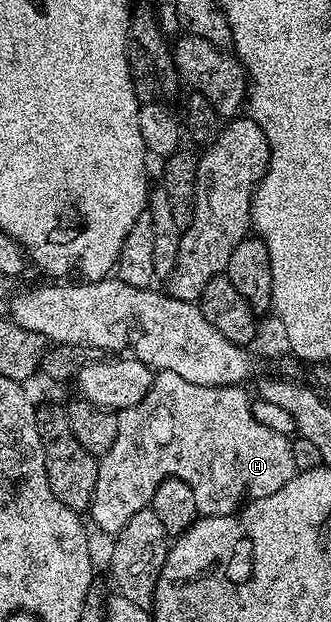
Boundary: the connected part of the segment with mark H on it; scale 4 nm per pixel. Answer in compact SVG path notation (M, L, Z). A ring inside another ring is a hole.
M157 371L144 400L132 408L117 411L116 441L106 454L98 458L96 488L92 492L88 517L104 533L117 536L136 512L149 507L151 495L148 486L146 490L146 474L179 478L188 484L202 516L232 514L247 500L272 496L276 488L284 488L296 473L292 464L291 439L280 436L280 432L271 432L257 422L250 407L251 395L246 395L242 389L241 385L188 384L188 380L176 376L176 372Z

